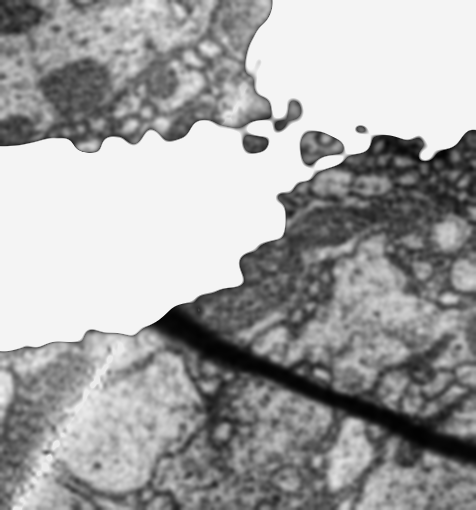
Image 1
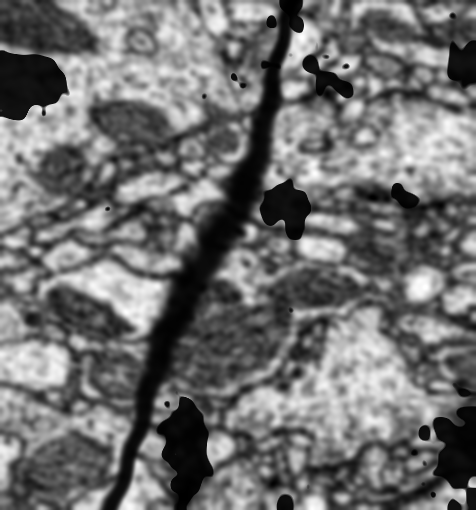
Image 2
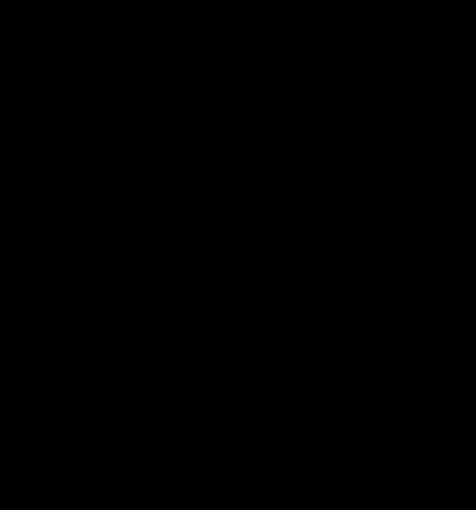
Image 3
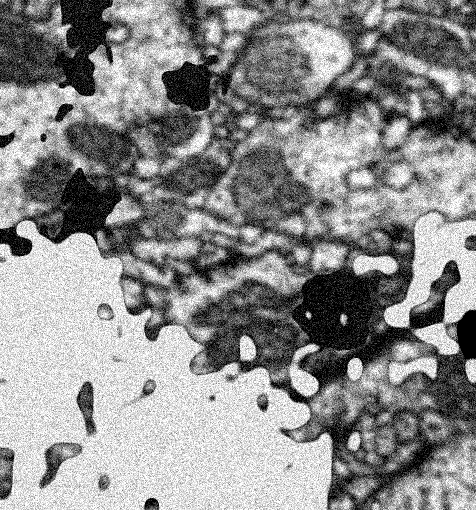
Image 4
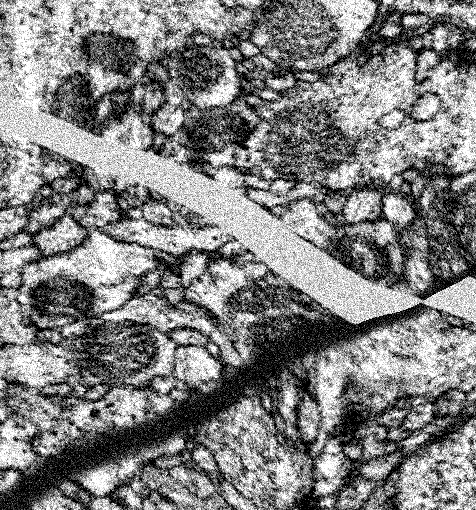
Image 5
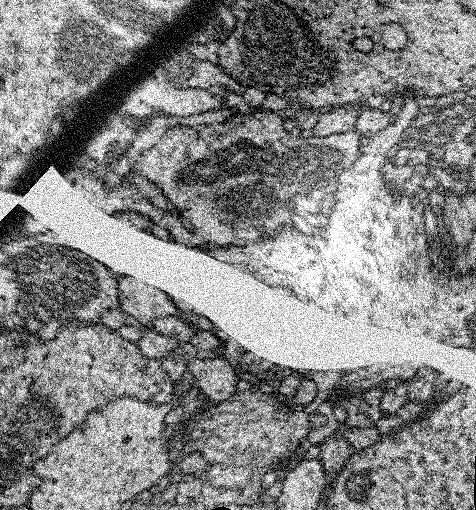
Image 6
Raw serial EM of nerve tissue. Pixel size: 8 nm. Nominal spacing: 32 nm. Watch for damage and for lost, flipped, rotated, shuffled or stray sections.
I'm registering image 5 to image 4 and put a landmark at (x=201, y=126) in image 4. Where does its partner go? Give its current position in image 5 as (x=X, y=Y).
(x=227, y=76)

